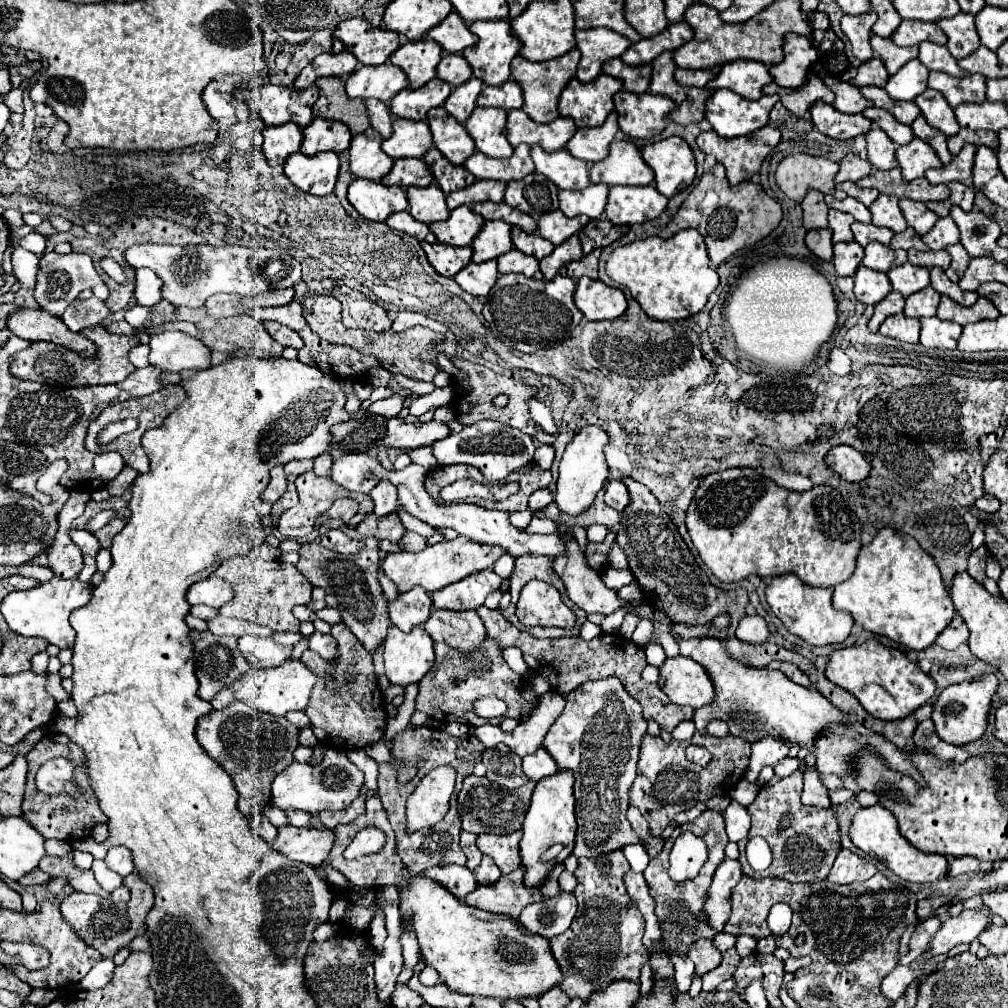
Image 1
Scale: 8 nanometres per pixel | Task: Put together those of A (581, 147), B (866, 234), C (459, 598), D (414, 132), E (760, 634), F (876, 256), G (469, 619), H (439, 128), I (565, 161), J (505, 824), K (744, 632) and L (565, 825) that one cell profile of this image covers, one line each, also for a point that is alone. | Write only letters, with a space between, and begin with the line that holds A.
A
B
C
D
E K
F
G
H
I
J
L

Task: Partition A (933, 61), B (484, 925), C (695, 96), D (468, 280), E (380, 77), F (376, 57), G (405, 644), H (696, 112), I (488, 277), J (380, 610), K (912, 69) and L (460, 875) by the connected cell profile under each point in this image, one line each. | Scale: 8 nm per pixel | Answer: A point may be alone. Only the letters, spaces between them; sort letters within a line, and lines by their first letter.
A
B
C H
D I
E
F
G
J
K
L

